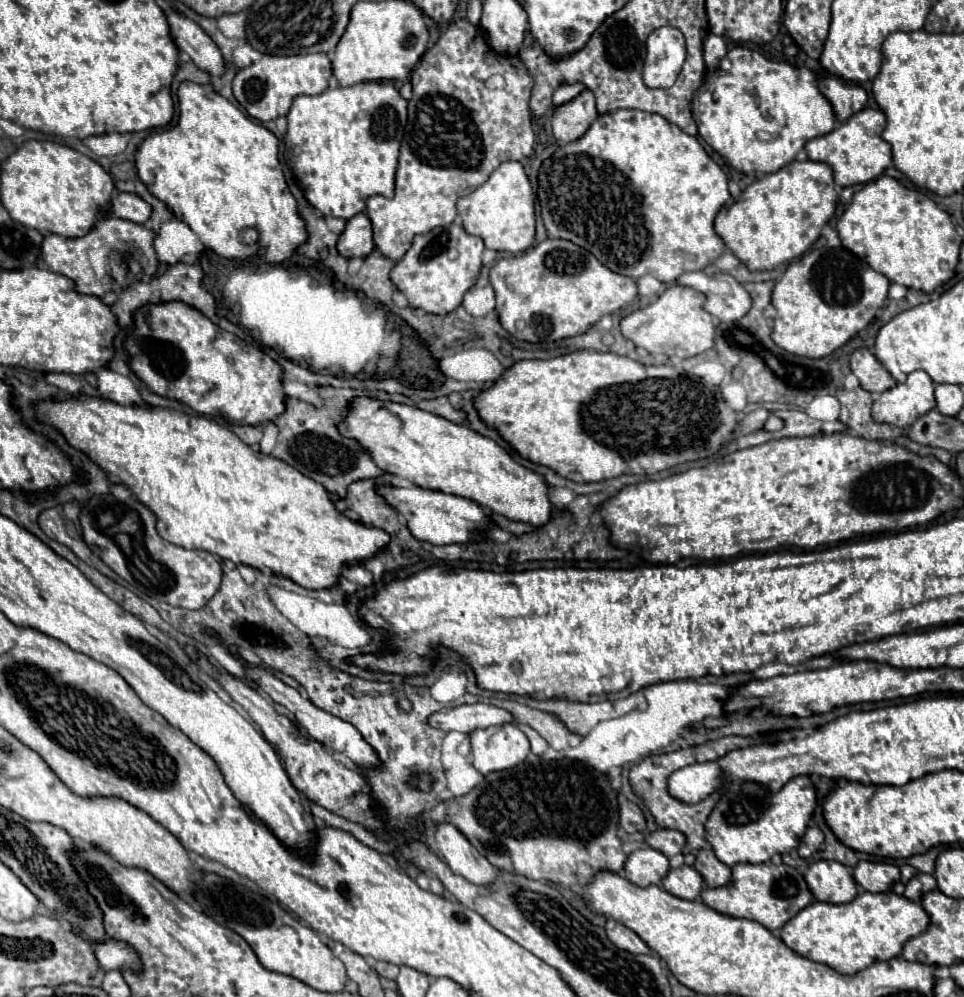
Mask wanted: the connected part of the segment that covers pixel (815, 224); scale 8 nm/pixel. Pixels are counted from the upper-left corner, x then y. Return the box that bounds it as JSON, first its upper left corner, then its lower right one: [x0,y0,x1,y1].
[714,161,836,271]

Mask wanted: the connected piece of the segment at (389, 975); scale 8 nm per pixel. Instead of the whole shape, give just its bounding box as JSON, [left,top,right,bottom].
[374,961,398,979]

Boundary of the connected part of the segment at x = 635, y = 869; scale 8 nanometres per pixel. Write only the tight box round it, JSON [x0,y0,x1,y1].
[624,847,668,887]

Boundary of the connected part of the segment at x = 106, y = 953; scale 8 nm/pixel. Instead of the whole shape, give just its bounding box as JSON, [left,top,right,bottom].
[94,939,140,971]

